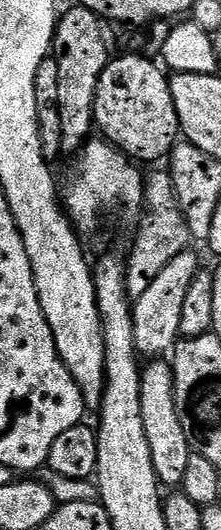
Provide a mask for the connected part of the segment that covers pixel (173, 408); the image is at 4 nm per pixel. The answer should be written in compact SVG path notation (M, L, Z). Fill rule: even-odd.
M152 360L141 369L142 425L146 427L146 441L150 443L150 456L154 459L154 472L161 487L179 487L186 464L193 454L192 445L186 440L182 420L178 420L178 404L174 396L174 372L168 360ZM172 486L172 487L168 487Z

